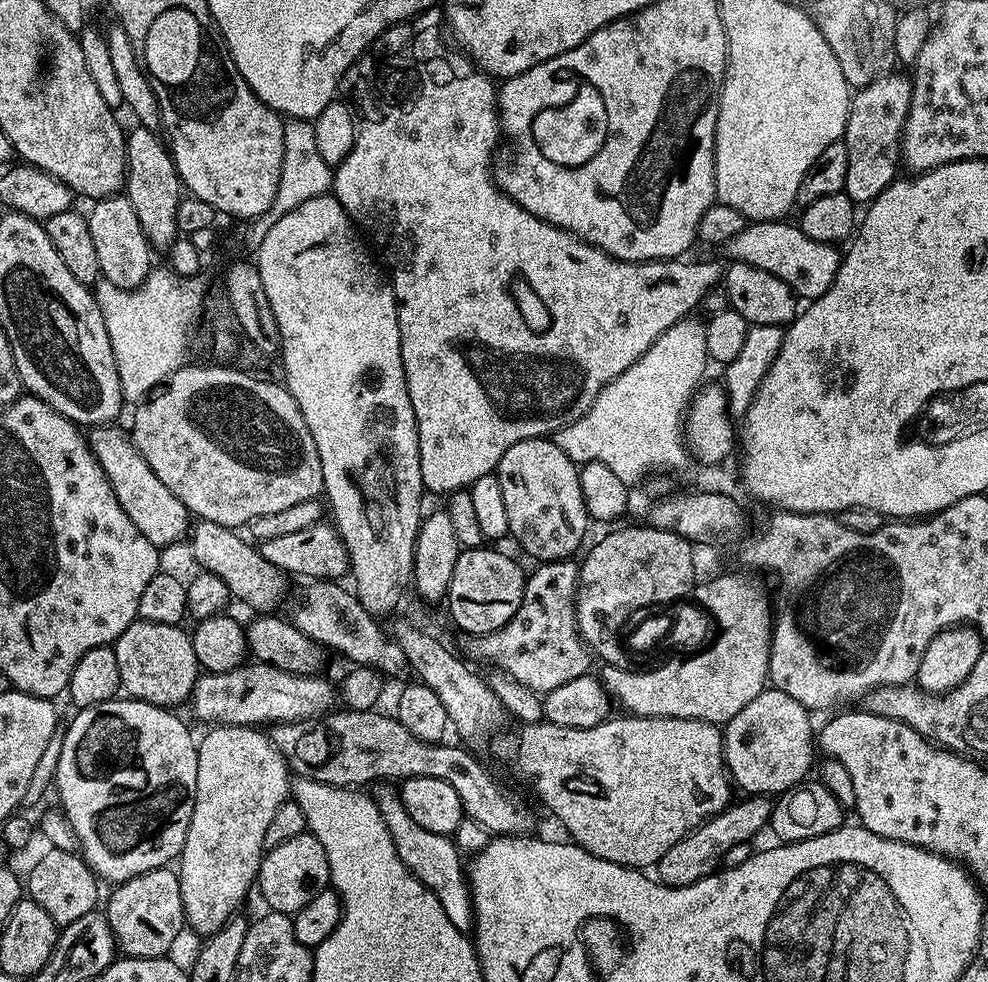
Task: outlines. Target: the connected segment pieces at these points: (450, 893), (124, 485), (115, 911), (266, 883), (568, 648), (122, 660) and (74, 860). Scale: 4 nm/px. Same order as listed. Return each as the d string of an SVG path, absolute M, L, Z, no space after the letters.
M390 784L379 785L378 792L374 794L376 804L379 806L383 820L386 822L390 836L394 840L395 850L404 865L414 874L419 881L430 889L442 903L442 910L446 912L447 918L462 933L468 934L475 927L475 916L473 914L473 902L469 890L466 868L462 862L461 851L457 848L451 837L434 834L425 827L418 826L406 808L402 806L399 791Z
M93 427L87 433L87 442L114 490L114 498L118 498L118 506L122 506L122 510L126 510L126 518L130 518L130 522L134 522L134 526L138 526L138 530L142 530L144 537L150 538L150 542L155 548L167 549L167 544L172 544L175 540L182 539L183 536L185 539L189 535L190 513L188 507L182 502L178 502L178 498L174 498L174 494L170 494L170 490L166 490L166 486L162 486L158 474L154 474L154 470L150 470L150 466L146 466L146 458L142 458L131 435L125 429L123 432L122 429L116 427Z
M165 866L146 870L129 880L121 880L113 888L116 889L108 900L106 915L117 949L125 957L168 956L180 931L186 928L179 875L171 867Z
M307 830L282 842L282 846L267 849L260 857L258 892L260 888L261 898L273 912L295 914L314 898L314 894L325 891L329 884L326 850L322 850L322 842Z
M575 559L566 560L546 560L535 565L533 572L527 573L524 581L524 597L522 606L498 630L494 630L485 636L468 636L468 652L472 656L477 656L480 660L492 664L493 669L510 674L522 686L530 686L530 690L541 694L550 690L558 690L558 686L570 682L573 678L582 678L589 675L591 664L594 664L587 644L580 637L578 622L576 621L576 588L580 584L580 570Z
M136 619L117 638L114 645L118 658L120 687L133 700L145 700L159 708L171 709L189 699L202 669L195 658L191 635L183 627Z
M55 846L49 847L49 852L29 870L28 880L26 876L27 895L38 902L38 906L42 906L58 926L78 922L78 918L97 911L99 886L96 873L89 868L83 856L75 851L58 850Z

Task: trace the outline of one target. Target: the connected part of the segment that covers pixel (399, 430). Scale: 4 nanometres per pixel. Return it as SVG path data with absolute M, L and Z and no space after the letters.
M325 194L310 198L309 201L303 202L294 210L290 210L284 217L278 219L274 226L270 226L269 233L266 238L263 238L258 251L254 256L254 263L258 274L262 274L262 286L266 286L266 298L270 298L270 310L274 310L274 318L278 318L278 330L282 330L282 361L284 360L284 377L283 383L286 385L289 394L294 398L294 402L298 402L298 406L302 410L302 418L306 418L306 426L310 426L310 434L314 434L314 446L318 446L318 458L322 462L322 478L324 479L323 495L328 496L328 504L332 507L331 519L334 521L334 527L339 532L340 537L344 539L344 544L348 548L348 563L350 565L351 579L356 579L354 583L354 591L358 599L362 602L362 606L373 618L384 618L387 612L392 612L400 604L400 599L404 596L404 591L409 591L412 584L412 567L414 566L414 550L416 549L416 539L418 538L418 530L420 529L420 521L422 519L422 511L420 507L424 504L426 493L424 483L422 482L422 470L420 469L420 447L418 446L418 430L416 429L416 419L414 418L414 406L410 406L410 394L406 390L406 374L402 370L402 354L400 353L400 331L398 330L398 310L396 309L396 299L392 293L391 283L386 279L385 273L376 269L376 264L372 261L370 253L364 249L364 244L360 241L361 233L354 227L352 219L346 214L346 210L338 201L335 195Z

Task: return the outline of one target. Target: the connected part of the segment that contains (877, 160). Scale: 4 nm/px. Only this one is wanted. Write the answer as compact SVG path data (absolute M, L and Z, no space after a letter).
M889 72L857 89L848 107L843 142L849 155L844 191L853 204L867 206L882 190L892 185L901 158L905 120L912 101L912 83L909 77Z

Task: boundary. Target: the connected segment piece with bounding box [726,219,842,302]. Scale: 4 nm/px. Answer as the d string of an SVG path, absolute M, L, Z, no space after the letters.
M778 219L745 223L744 228L734 234L726 245L729 261L746 262L749 268L766 270L766 274L778 278L797 297L804 299L805 296L805 301L811 302L830 290L840 268L841 249L835 244L806 238L804 231L795 223L784 223L788 222Z

